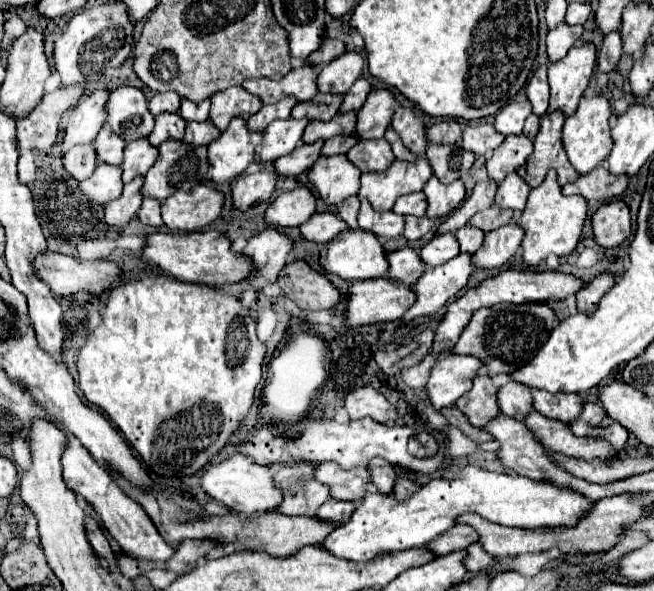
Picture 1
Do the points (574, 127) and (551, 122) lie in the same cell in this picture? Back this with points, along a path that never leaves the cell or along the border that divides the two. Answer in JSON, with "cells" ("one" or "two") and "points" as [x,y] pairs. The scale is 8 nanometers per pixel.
{"cells":"two","points":[[565,116],[562,141],[566,148],[568,159],[573,168],[578,171],[579,176]]}

